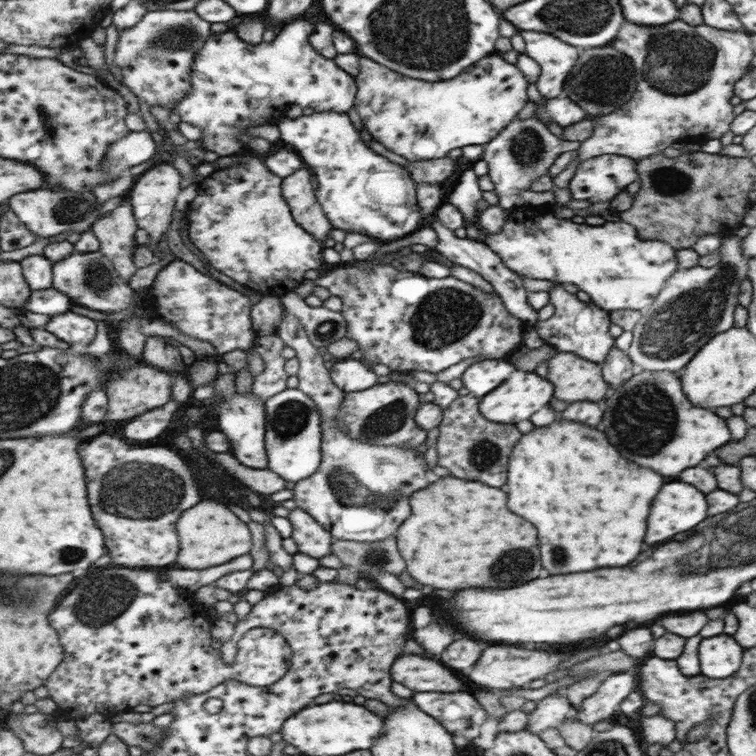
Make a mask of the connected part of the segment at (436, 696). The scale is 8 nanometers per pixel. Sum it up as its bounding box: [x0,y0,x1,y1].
[411,692,486,742]

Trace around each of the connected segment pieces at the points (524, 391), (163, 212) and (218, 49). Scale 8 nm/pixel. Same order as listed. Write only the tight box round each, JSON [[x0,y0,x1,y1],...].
[[479,370,553,424],[128,162,183,257],[174,19,355,156]]

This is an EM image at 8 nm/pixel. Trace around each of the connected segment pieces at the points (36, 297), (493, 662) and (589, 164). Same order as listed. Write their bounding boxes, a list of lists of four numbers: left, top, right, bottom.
[[26,286,73,316],[469,646,568,691],[567,154,637,202]]

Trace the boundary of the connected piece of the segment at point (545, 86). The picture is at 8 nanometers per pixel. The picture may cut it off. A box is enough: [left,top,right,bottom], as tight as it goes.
[519,30,579,98]

